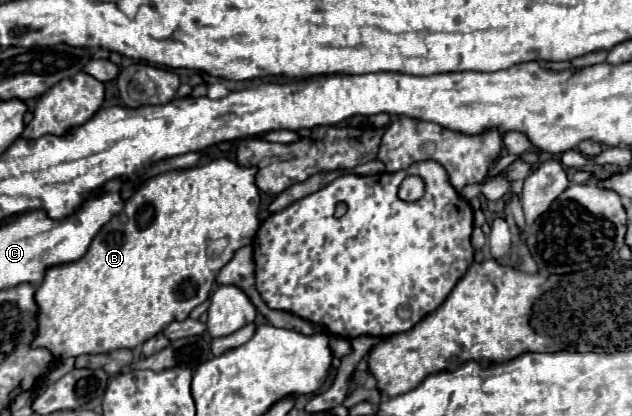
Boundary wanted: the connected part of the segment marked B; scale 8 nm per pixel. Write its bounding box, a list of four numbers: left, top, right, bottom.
[31,159,261,361]

